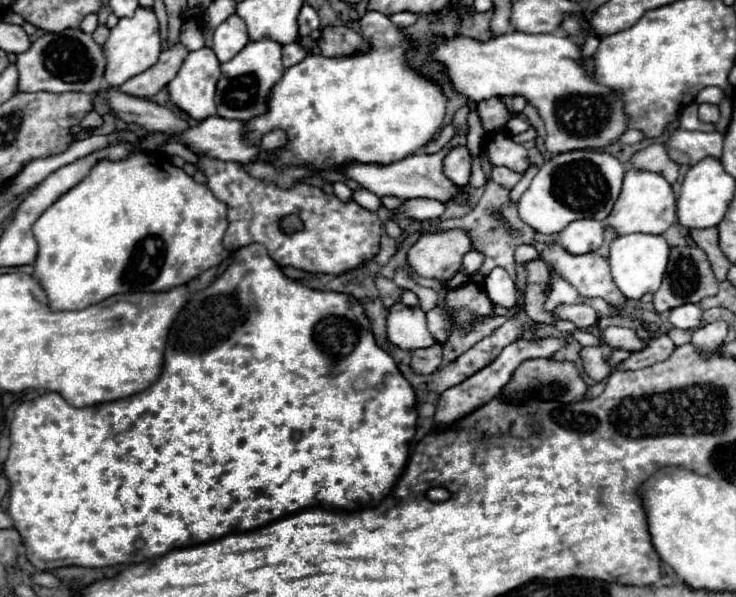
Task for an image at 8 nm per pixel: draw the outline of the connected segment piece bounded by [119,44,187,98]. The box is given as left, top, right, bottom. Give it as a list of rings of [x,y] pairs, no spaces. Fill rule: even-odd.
[[[181,44],[161,52],[159,62],[155,66],[127,80],[119,90],[137,98],[153,98],[159,90],[163,90],[171,82],[171,78],[175,78],[179,66],[183,64],[185,54],[187,50]]]

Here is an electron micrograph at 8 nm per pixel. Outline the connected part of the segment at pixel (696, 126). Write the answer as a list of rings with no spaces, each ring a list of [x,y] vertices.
[[[695,102],[683,110],[679,122],[681,122],[681,128],[683,130],[699,130],[699,132],[713,132],[715,130],[713,124],[703,124],[697,118],[697,104]]]

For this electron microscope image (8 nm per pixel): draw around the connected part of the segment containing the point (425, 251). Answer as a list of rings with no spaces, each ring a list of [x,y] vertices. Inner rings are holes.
[[[453,228],[441,232],[425,232],[407,252],[409,266],[425,278],[449,280],[461,270],[463,256],[473,250],[473,238],[467,230]]]

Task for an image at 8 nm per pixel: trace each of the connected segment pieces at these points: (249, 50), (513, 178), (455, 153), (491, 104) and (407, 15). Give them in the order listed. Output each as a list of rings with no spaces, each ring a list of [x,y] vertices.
[[[263,38],[259,42],[249,42],[233,60],[221,64],[221,78],[217,82],[217,114],[227,120],[249,120],[261,112],[265,112],[265,102],[273,84],[279,82],[285,68],[281,64],[283,46],[271,38]]]
[[[493,166],[491,170],[491,180],[495,180],[499,186],[505,186],[505,188],[513,188],[519,180],[521,180],[521,174],[519,172],[513,172],[505,166]]]
[[[455,148],[447,154],[445,162],[445,176],[453,180],[457,186],[467,186],[471,178],[471,156],[467,148]]]
[[[493,96],[485,102],[477,104],[477,112],[481,118],[481,124],[487,132],[497,132],[503,130],[507,120],[509,120],[509,110],[505,108],[503,100],[499,96]]]
[[[401,12],[390,16],[391,21],[402,28],[412,26],[416,23],[419,15],[411,12]]]

